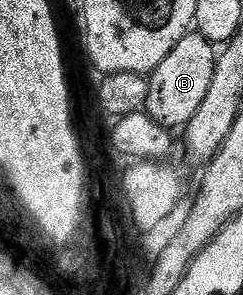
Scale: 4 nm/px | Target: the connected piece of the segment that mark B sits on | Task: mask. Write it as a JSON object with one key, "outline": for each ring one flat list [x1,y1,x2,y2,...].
{"outline":[[196,31,183,35,180,43,168,51,168,59,164,59,164,63,160,63,160,67,149,74,150,86,145,112,162,126,184,127,194,118,196,111,200,111,200,103,208,99,208,87,212,87,212,75,216,71,217,62,218,53,211,41]]}

